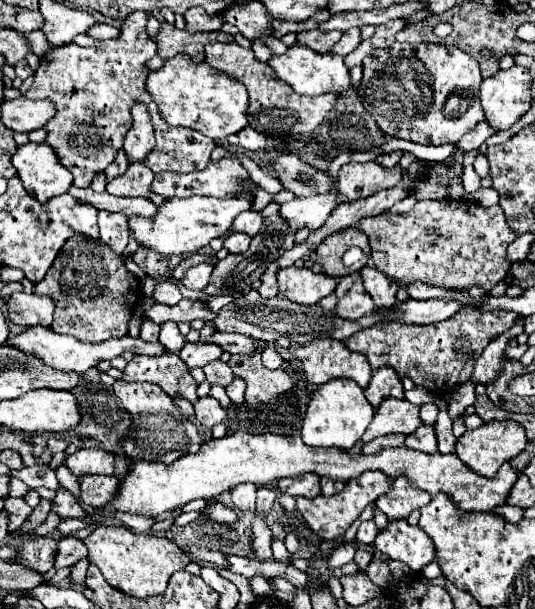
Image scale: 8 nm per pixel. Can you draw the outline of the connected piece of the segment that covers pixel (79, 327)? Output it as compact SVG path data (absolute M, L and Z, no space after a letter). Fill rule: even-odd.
M73 236L65 242L53 268L35 284L35 294L55 300L51 330L71 334L81 342L105 342L127 334L131 310L139 300L139 280L123 266L121 256L113 254L101 240Z

